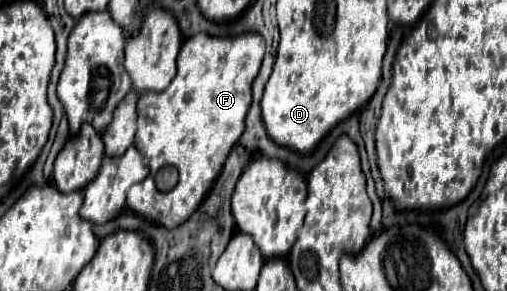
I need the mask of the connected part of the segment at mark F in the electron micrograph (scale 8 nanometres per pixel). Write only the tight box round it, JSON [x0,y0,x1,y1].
[127,32,265,228]

